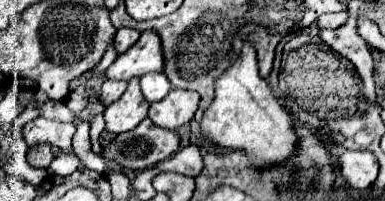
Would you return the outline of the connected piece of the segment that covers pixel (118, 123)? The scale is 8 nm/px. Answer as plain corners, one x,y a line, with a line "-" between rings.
133,77
127,85
127,91
113,105
105,109
107,131
113,135
119,135
135,129
147,117
147,109
149,109
149,103
141,95
139,79

